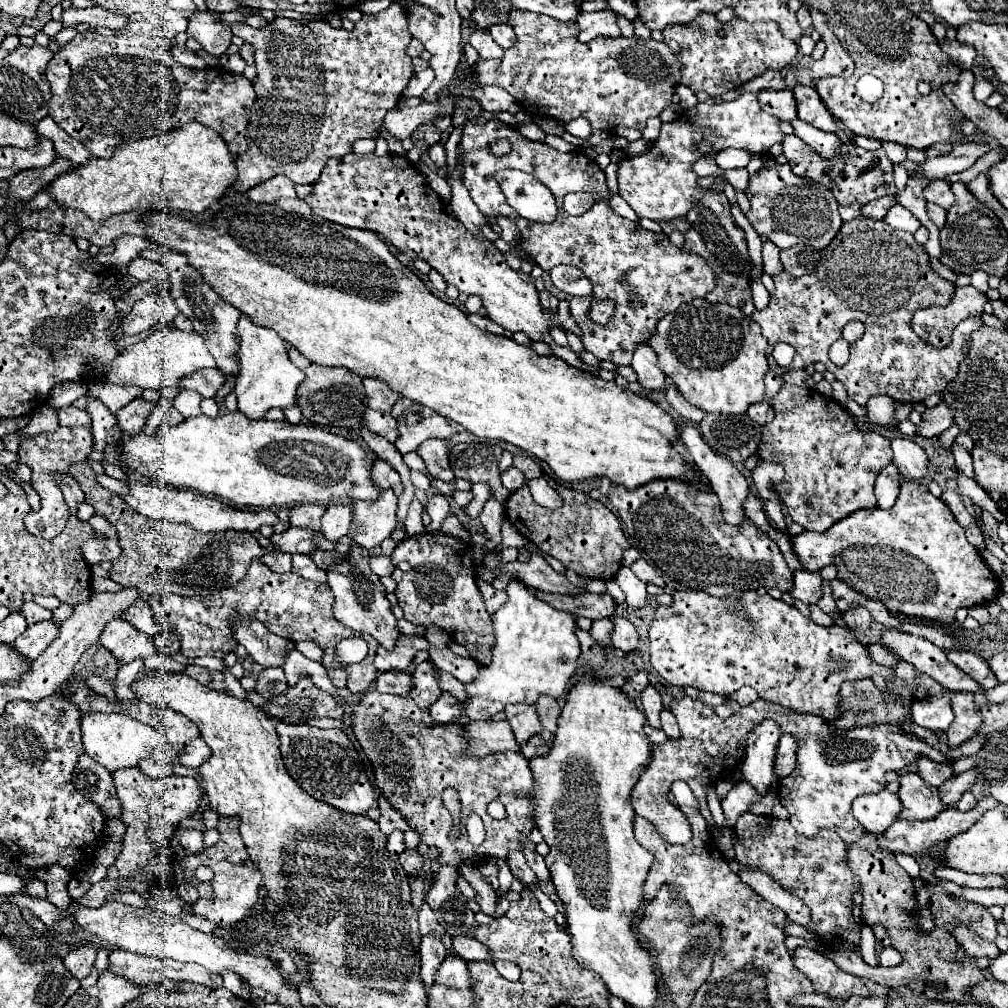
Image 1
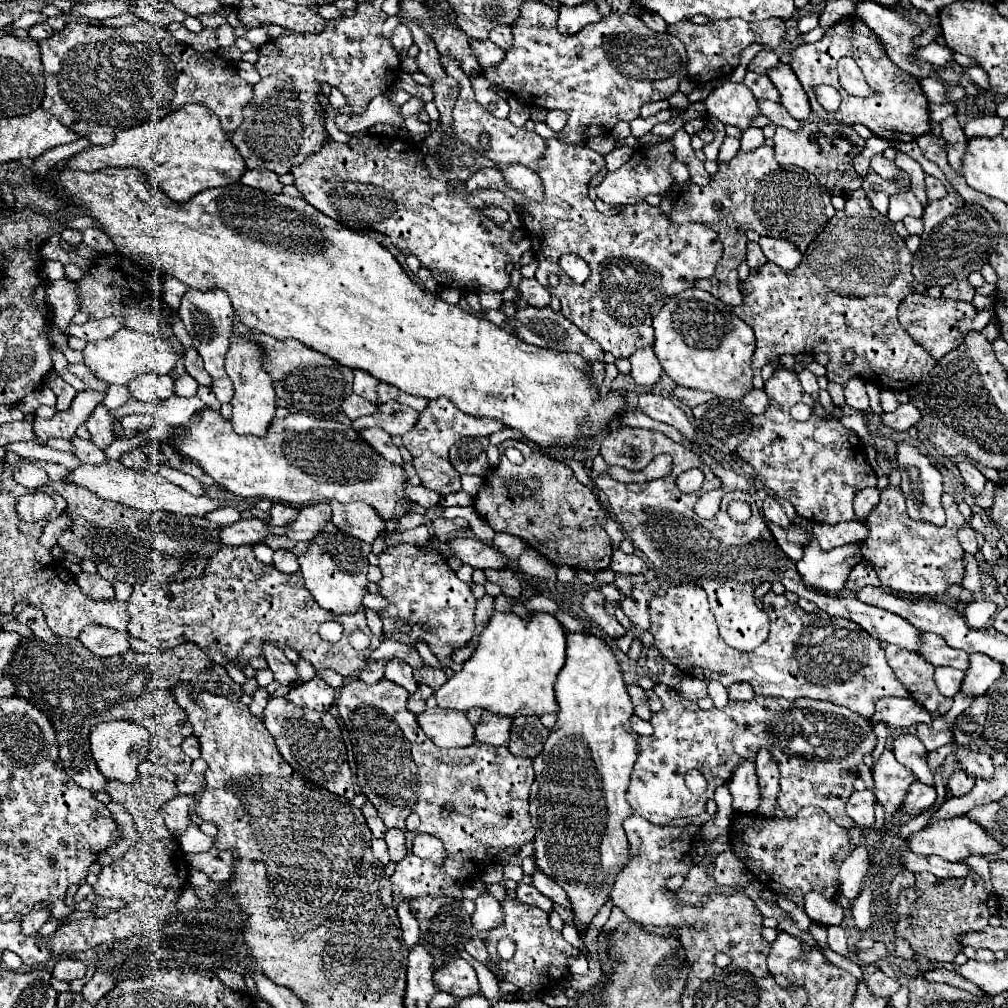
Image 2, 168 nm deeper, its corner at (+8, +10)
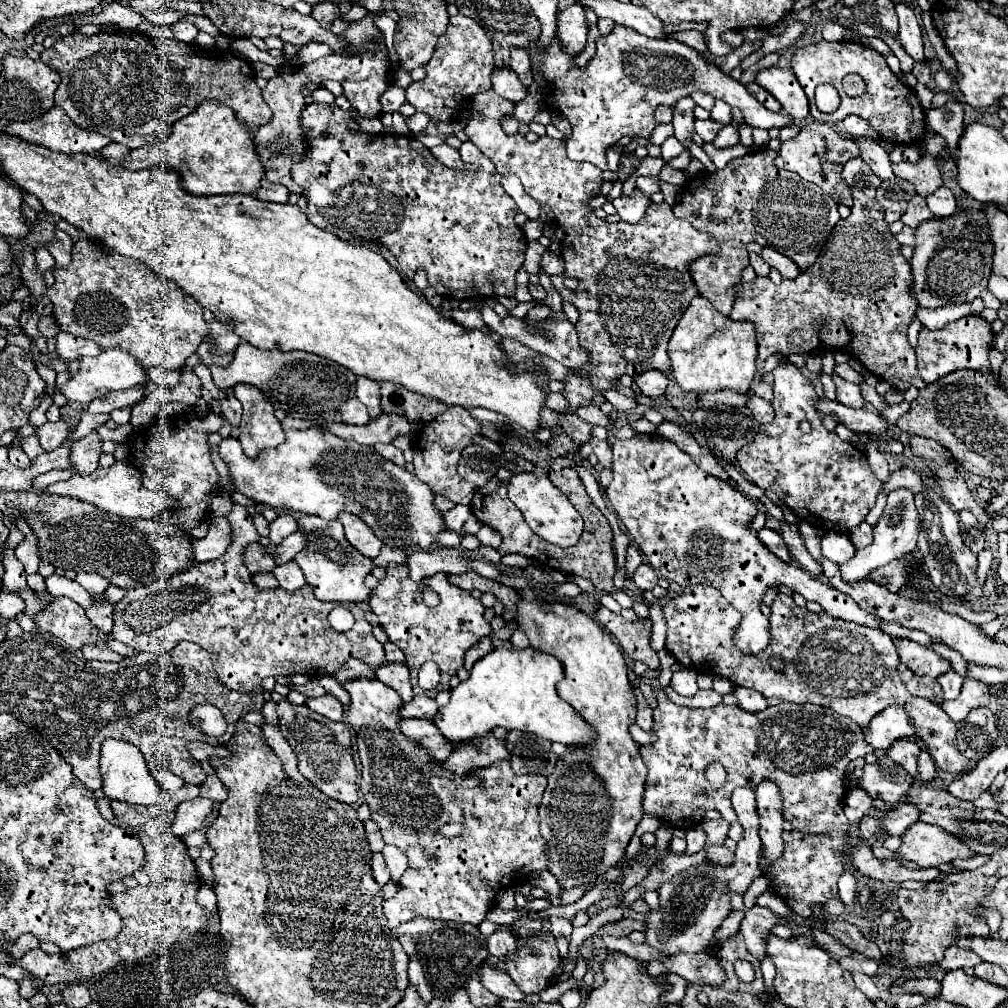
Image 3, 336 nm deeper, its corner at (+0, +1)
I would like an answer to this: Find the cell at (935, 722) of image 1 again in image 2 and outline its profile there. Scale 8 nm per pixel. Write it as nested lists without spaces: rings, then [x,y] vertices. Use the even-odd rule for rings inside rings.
[[[887,697],[879,699],[875,703],[875,713],[869,719],[871,725],[885,723],[893,729],[903,729],[919,723],[931,723],[931,715],[927,709],[923,709],[919,703],[915,703],[911,697]]]

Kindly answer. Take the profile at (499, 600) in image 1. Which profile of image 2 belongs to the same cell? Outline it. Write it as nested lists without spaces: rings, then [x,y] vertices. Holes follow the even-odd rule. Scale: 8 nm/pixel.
[[[485,595],[483,599],[477,601],[477,609],[475,609],[475,625],[477,625],[477,633],[481,633],[485,629],[485,625],[489,623],[493,615],[493,597]]]

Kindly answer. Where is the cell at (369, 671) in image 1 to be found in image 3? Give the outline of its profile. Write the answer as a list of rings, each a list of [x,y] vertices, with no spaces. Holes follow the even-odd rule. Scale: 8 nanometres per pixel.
[[[235,504],[227,518],[231,520],[235,528],[235,540],[231,542],[227,556],[195,564],[187,572],[169,576],[167,580],[157,580],[141,588],[127,590],[125,598],[119,604],[115,604],[115,618],[127,616],[127,622],[115,620],[115,626],[113,626],[115,640],[121,640],[127,646],[133,646],[139,652],[153,652],[153,654],[171,652],[171,648],[175,648],[179,640],[195,642],[211,654],[217,678],[227,688],[237,690],[237,692],[251,692],[267,676],[291,676],[293,672],[301,672],[307,676],[333,676],[349,658],[359,658],[367,662],[371,668],[377,668],[383,664],[383,644],[375,640],[371,632],[373,626],[367,622],[365,612],[357,608],[357,604],[339,604],[339,606],[345,606],[355,616],[355,626],[339,634],[331,628],[327,620],[329,612],[337,604],[323,604],[315,600],[309,584],[305,584],[303,588],[295,592],[289,592],[283,588],[273,588],[273,590],[257,588],[251,580],[251,572],[247,570],[243,562],[243,554],[249,542],[259,542],[261,536],[257,534],[245,506]]]

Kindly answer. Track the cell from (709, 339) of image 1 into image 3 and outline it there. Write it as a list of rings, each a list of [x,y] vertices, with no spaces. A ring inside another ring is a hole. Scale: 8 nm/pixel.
[[[697,296],[691,300],[689,308],[673,330],[669,340],[669,358],[671,374],[685,392],[703,394],[727,388],[739,394],[747,394],[755,378],[755,328],[751,322],[735,322],[723,316],[707,298]]]

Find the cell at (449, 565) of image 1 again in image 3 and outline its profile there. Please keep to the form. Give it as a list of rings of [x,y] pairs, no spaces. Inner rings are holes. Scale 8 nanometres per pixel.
[[[389,564],[387,566],[387,576],[383,580],[379,580],[377,588],[371,592],[369,604],[371,604],[371,610],[377,614],[379,624],[387,632],[389,640],[405,652],[415,694],[427,694],[431,698],[437,696],[435,690],[423,692],[417,686],[419,666],[427,660],[437,662],[437,666],[441,668],[439,686],[443,690],[449,690],[449,678],[463,666],[465,652],[491,632],[489,622],[483,618],[485,608],[483,608],[481,600],[473,598],[473,594],[469,590],[449,584],[447,576],[443,576],[443,574],[433,574],[421,582],[413,582],[409,578],[405,564]],[[425,588],[431,588],[433,592],[437,592],[437,596],[441,598],[439,606],[435,606],[435,608],[425,606],[425,602],[423,602]]]

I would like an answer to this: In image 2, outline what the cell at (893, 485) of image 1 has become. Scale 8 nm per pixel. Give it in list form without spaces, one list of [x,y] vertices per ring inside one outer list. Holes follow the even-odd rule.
[[[863,489],[855,495],[853,501],[853,509],[855,509],[855,517],[857,521],[865,521],[867,515],[873,511],[873,507],[879,503],[879,489]]]

